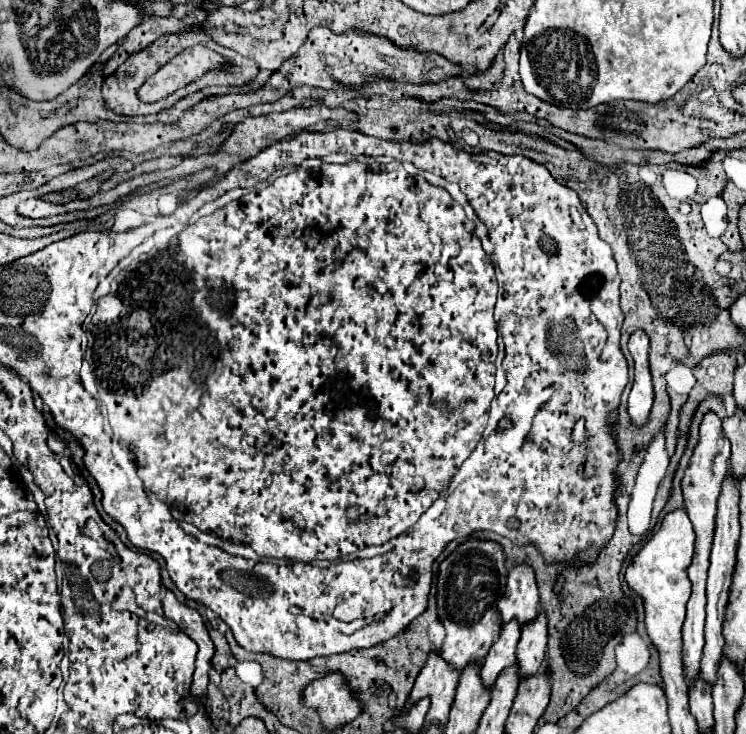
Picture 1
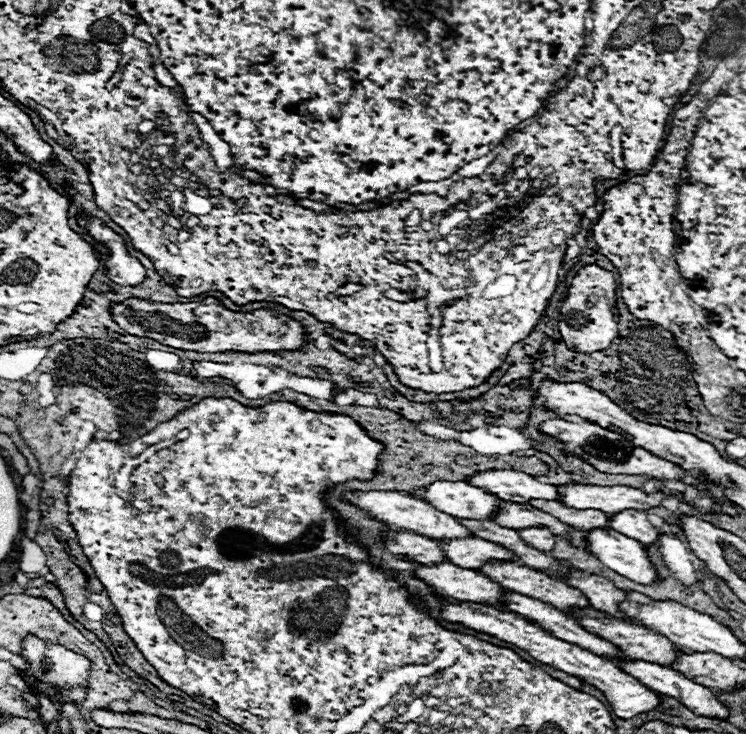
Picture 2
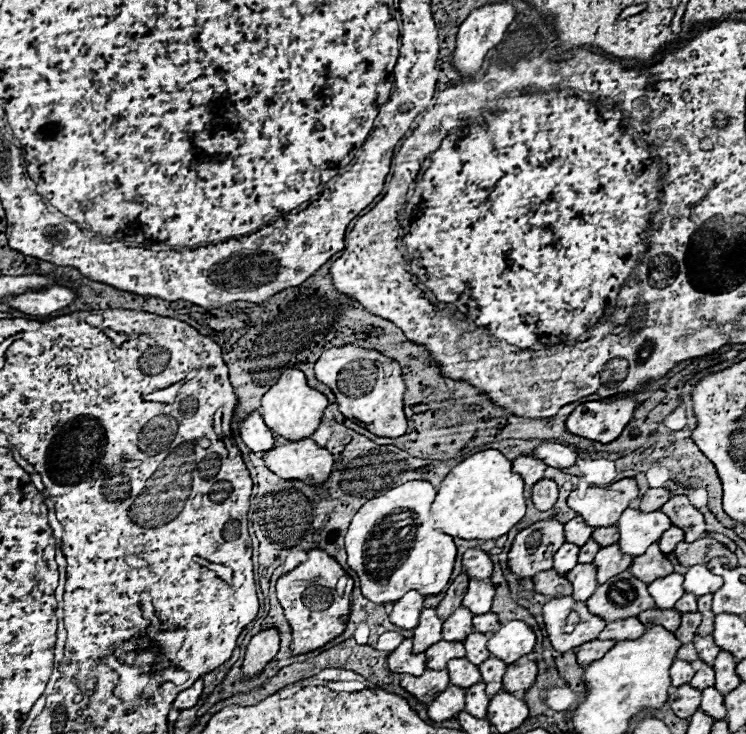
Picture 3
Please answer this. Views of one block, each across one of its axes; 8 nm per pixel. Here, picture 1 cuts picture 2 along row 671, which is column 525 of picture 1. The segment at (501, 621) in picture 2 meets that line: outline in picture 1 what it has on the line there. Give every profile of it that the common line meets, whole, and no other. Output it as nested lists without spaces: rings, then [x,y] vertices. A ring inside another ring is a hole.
[[[526,564],[512,566],[504,598],[498,602],[502,622],[518,618],[520,624],[526,624],[536,618],[538,606],[540,594],[536,586],[536,576],[532,574],[532,566]]]

